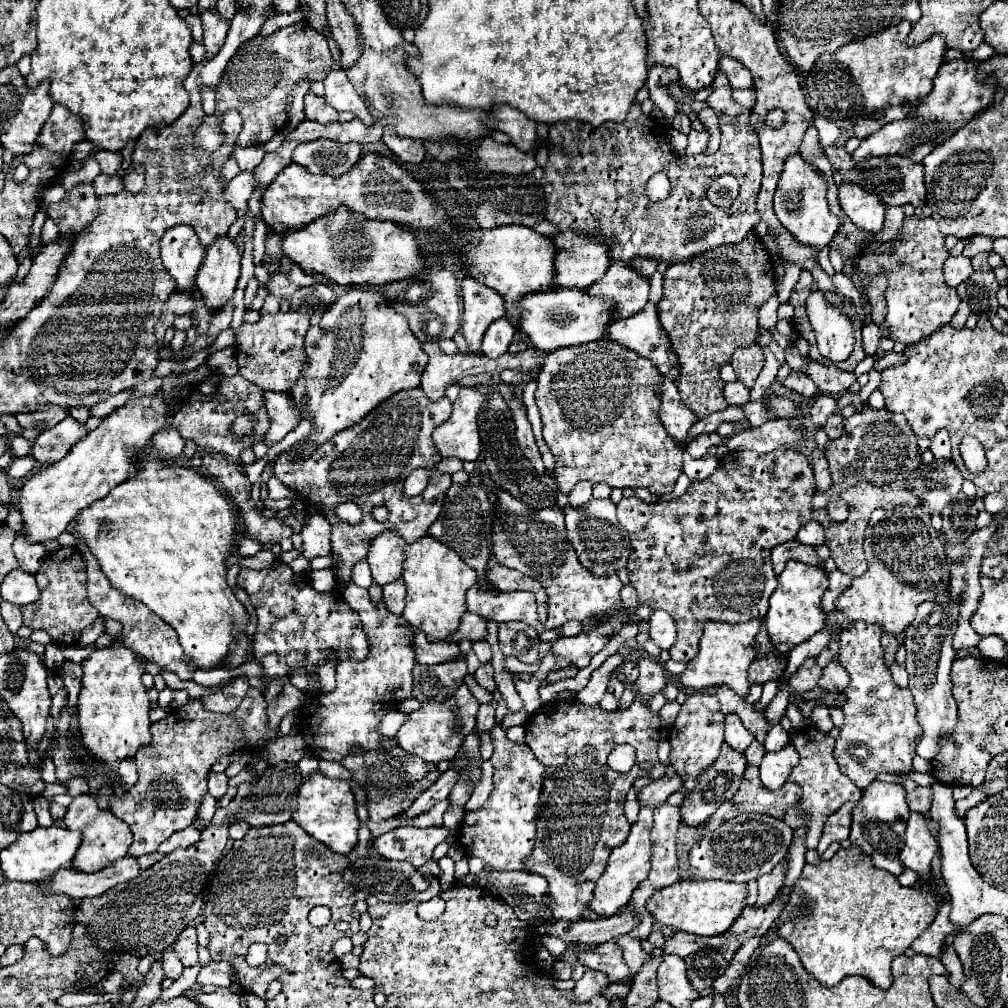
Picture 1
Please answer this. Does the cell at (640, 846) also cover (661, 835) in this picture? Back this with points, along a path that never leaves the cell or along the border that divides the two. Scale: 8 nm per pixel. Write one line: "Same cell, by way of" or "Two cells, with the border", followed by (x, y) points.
Two cells, with the border (630, 902), (632, 894), (648, 878), (651, 870), (652, 845), (650, 834), (653, 826), (653, 817), (657, 809)

